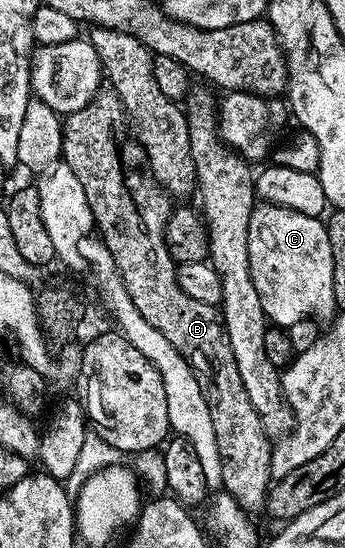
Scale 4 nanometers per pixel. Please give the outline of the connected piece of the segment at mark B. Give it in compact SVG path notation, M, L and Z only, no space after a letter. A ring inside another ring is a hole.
M105 90L99 93L92 103L62 121L63 125L63 155L62 163L68 164L77 174L81 186L85 186L85 198L89 202L91 219L104 246L113 254L113 262L121 274L121 282L125 282L125 290L129 290L129 298L133 298L133 306L141 310L141 318L145 318L149 326L154 326L165 335L178 352L190 363L198 385L201 386L205 400L209 404L209 414L212 415L213 432L217 437L217 448L221 454L222 491L228 492L237 500L248 514L262 509L267 502L267 490L273 479L270 472L272 443L264 433L260 416L253 408L249 394L245 391L236 359L233 357L227 331L224 328L222 311L214 304L194 301L185 294L176 282L174 260L168 254L167 241L164 238L164 228L168 224L171 211L175 207L172 195L167 192L151 173L141 170L131 171L123 177L123 164L119 161L119 148L115 145L115 110L122 104L118 94ZM152 257L162 257L167 265L163 268L163 276L159 276L158 267L147 268L153 261Z

